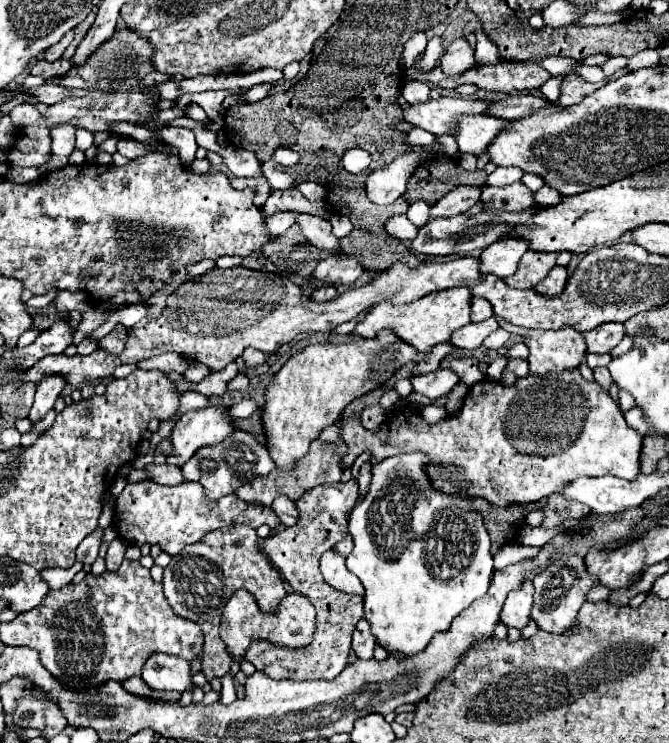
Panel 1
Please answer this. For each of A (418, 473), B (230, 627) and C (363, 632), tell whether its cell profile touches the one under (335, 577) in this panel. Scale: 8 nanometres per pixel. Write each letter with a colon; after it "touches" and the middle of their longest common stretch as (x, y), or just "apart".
A: touches (354, 575)
B: apart
C: apart

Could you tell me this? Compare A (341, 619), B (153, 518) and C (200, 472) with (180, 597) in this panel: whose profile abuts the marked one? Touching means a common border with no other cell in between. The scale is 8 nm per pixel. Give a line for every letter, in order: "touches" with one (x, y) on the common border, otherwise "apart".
A: touches (270, 561)
B: touches (211, 531)
C: apart

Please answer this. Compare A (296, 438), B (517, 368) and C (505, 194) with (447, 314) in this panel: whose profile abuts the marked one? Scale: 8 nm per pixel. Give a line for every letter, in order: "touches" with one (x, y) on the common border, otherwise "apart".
A: touches (396, 335)
B: apart
C: apart

